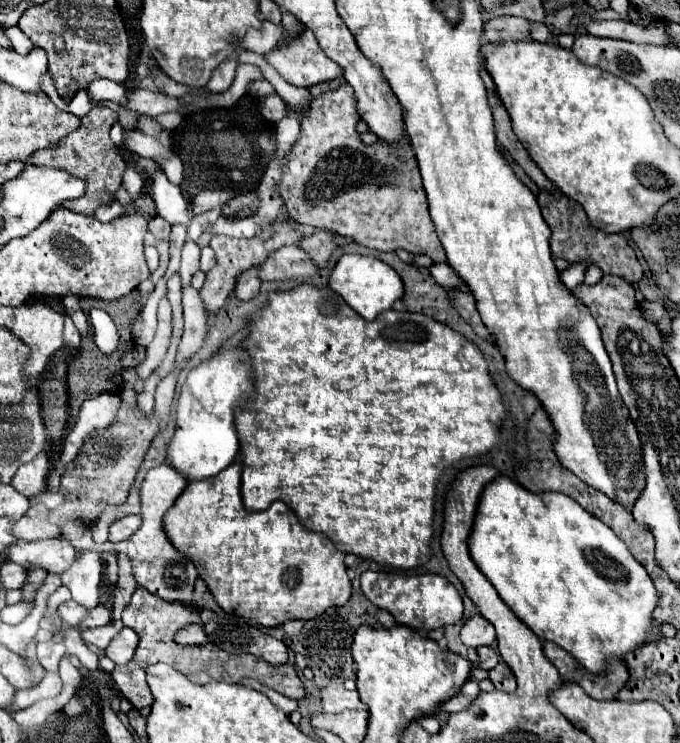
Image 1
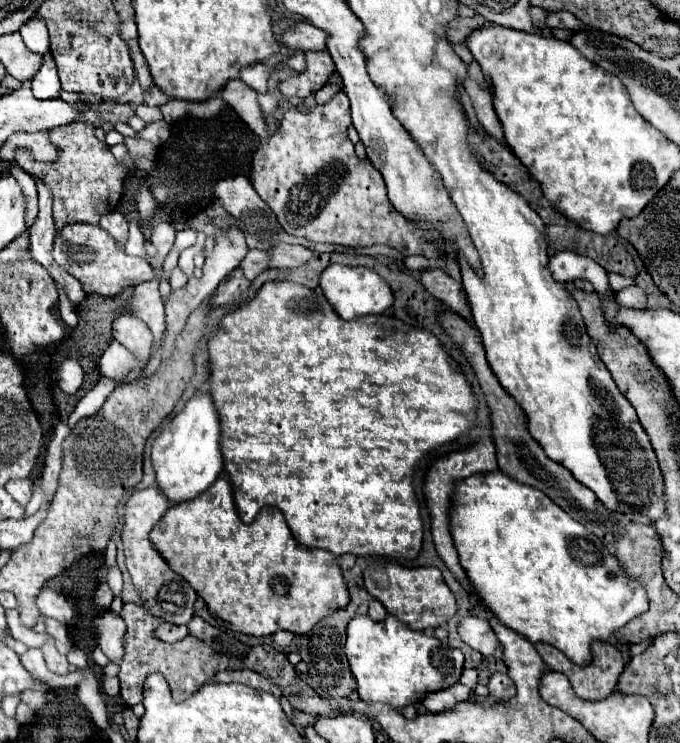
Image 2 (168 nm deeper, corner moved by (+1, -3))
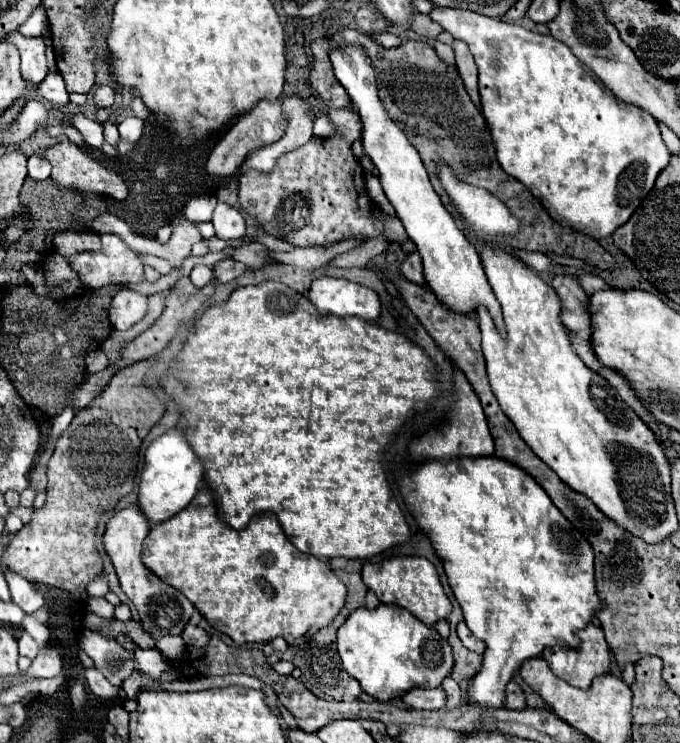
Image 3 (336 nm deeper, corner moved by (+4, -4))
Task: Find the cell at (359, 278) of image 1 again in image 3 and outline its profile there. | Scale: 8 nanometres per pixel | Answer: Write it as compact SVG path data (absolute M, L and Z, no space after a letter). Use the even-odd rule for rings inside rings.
M321 277L313 281L309 299L321 315L355 315L373 321L381 311L381 301L373 289L337 277Z

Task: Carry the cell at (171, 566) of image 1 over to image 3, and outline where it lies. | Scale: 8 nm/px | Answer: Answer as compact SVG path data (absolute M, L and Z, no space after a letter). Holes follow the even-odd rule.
M137 503L127 505L125 509L117 511L107 523L105 537L103 537L105 551L109 553L109 557L115 565L121 589L127 593L127 597L133 601L135 609L139 611L139 619L141 619L143 629L147 633L151 633L155 639L159 639L163 635L181 635L181 631L187 625L195 607L181 591L177 591L171 585L167 585L165 581L161 581L153 571L149 571L143 565L141 543L143 543L145 535L149 533L149 527L151 527L151 523L145 517L145 513L141 511L141 507Z

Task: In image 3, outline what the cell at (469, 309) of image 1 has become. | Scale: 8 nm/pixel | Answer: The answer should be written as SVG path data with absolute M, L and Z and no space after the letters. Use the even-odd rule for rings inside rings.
M411 253L405 257L403 265L401 265L401 273L407 281L411 283L417 283L417 285L425 285L425 277L423 277L423 263L421 263L421 257L419 253Z

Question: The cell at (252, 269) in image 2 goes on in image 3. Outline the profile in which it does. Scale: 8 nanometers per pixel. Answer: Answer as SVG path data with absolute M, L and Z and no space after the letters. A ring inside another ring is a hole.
M223 259L223 261L219 261L219 263L213 267L213 275L215 275L215 279L221 281L221 283L229 283L229 281L233 281L235 277L243 275L245 271L247 271L247 267L245 267L243 263L239 263L239 261L233 261L233 259Z

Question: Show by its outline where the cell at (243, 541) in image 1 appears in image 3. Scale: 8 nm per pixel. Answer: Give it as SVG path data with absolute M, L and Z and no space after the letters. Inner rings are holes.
M207 487L183 511L151 527L143 541L141 559L161 581L179 589L205 615L209 625L229 635L235 643L259 643L271 641L273 637L285 637L289 641L307 633L313 635L317 629L329 625L345 605L345 585L331 571L329 561L297 551L287 541L273 513L269 517L257 515L245 529L235 531L219 517L215 495Z

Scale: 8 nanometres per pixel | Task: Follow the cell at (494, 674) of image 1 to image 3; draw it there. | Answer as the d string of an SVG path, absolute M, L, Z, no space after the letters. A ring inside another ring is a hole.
M515 681L507 683L507 689L505 689L505 707L509 707L509 709L525 709L527 707L523 691L521 691L521 687Z

